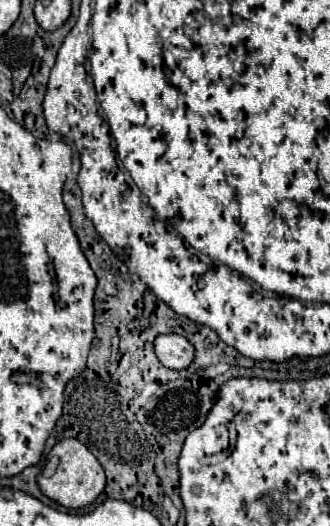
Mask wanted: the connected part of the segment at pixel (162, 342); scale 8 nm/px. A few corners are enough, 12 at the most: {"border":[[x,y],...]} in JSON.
{"border":[[159,335],[155,353],[167,369],[187,369],[195,347],[183,335]]}

